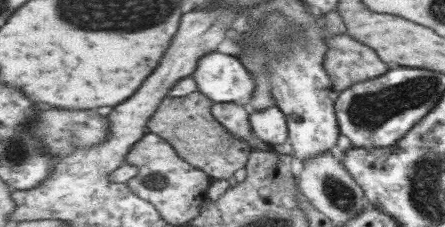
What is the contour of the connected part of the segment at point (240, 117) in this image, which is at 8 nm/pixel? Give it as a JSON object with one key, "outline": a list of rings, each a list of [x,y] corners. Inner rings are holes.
{"outline":[[[211,103],[211,113],[214,120],[219,122],[222,128],[228,130],[228,133],[239,137],[249,143],[250,150],[261,149],[267,151],[271,146],[265,144],[263,140],[253,136],[248,124],[249,109],[244,104],[238,103]]]}

